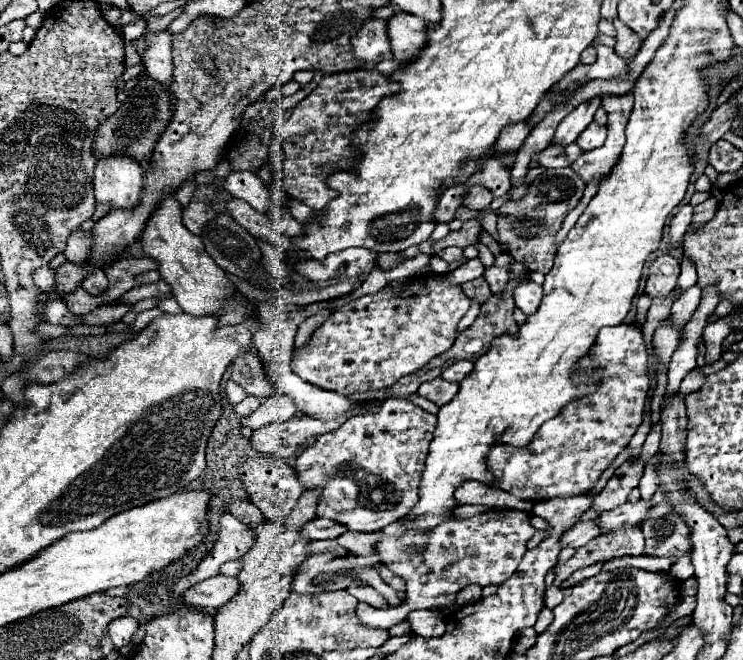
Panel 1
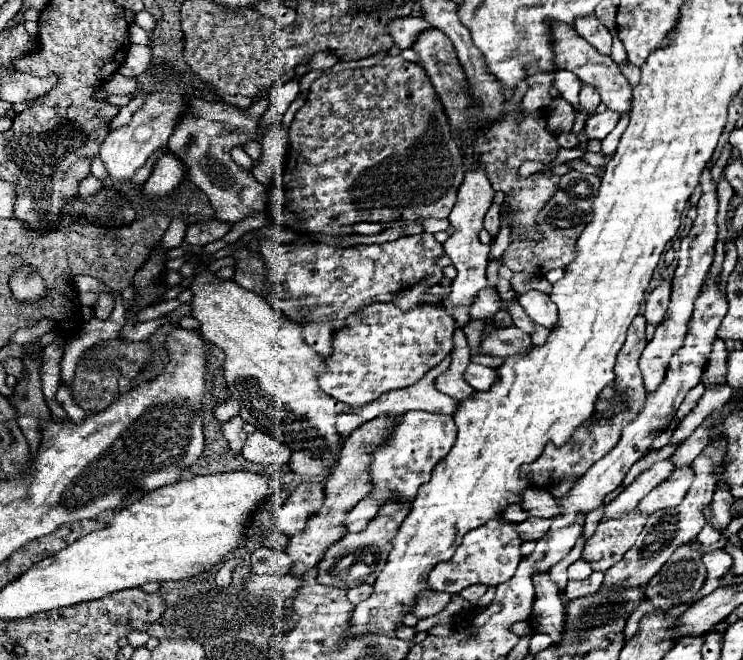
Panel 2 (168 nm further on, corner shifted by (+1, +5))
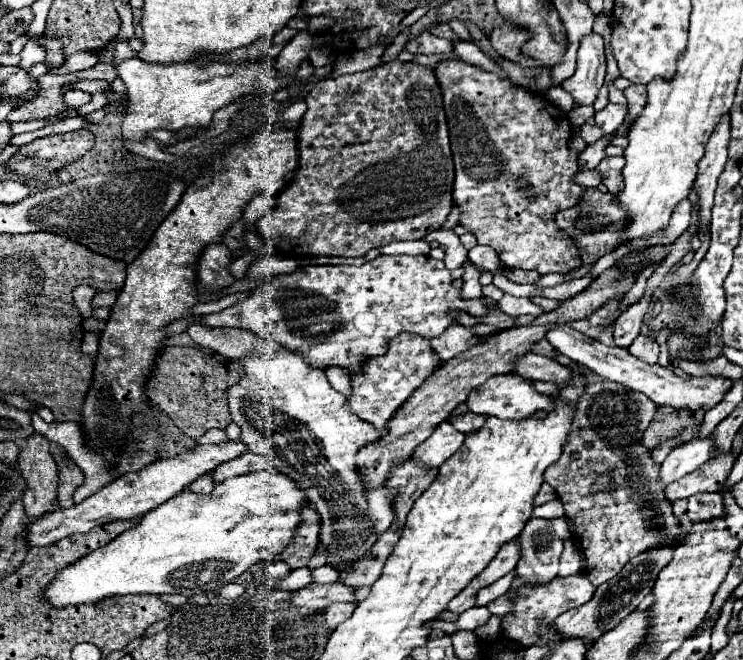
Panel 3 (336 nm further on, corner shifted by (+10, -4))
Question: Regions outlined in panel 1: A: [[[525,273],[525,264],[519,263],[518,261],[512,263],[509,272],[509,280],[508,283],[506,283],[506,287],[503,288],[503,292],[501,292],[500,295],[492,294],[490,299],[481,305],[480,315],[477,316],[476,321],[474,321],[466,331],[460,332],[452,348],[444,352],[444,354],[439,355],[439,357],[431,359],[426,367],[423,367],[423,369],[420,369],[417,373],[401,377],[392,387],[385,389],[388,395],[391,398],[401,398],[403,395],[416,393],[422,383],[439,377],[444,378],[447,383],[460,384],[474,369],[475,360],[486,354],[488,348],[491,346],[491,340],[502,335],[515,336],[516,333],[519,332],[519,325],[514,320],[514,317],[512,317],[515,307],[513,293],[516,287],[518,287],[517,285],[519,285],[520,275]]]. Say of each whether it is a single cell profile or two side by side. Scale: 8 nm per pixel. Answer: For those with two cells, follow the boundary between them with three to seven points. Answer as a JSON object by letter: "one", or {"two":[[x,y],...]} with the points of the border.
{"A":{"two":[[473,362],[468,359],[455,360],[440,373],[440,376]]}}

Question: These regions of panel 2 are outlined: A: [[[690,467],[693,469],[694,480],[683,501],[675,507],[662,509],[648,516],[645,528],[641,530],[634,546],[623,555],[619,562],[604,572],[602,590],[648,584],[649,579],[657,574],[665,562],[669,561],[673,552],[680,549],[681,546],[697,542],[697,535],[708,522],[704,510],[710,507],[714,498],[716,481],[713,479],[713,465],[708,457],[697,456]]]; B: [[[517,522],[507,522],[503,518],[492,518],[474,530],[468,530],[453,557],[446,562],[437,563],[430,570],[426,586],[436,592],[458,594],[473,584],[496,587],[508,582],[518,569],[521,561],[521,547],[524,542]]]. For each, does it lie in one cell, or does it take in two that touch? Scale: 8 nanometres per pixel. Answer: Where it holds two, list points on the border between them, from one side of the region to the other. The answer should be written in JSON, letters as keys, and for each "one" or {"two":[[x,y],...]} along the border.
{"A":"one","B":"one"}

